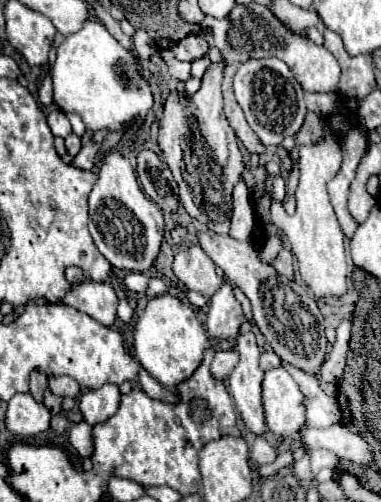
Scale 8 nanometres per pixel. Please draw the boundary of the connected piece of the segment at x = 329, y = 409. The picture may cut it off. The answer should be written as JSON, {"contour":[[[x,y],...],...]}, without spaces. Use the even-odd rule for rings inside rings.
{"contour":[[[287,361],[283,363],[283,367],[291,373],[295,383],[299,385],[299,391],[303,391],[307,427],[329,427],[329,425],[341,421],[341,411],[339,411],[337,399],[333,395],[327,395],[311,373],[307,373],[299,367],[291,367],[291,363],[287,363]]]}

